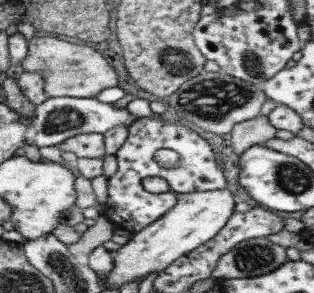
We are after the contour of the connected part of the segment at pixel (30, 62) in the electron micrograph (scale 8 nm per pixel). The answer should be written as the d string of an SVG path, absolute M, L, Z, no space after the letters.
M33 37L27 41L28 54L18 70L40 73L47 97L96 98L100 91L117 86L118 74L106 56L88 45L78 45L59 37Z

